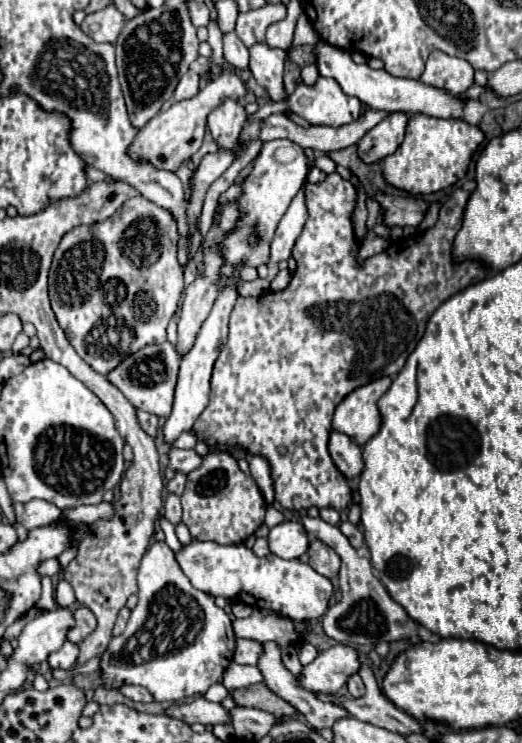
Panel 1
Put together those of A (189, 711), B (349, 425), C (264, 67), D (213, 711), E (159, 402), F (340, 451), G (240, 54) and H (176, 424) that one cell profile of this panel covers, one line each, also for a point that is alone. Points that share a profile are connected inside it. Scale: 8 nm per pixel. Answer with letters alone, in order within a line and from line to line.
A D
B
C
E
F
G
H

